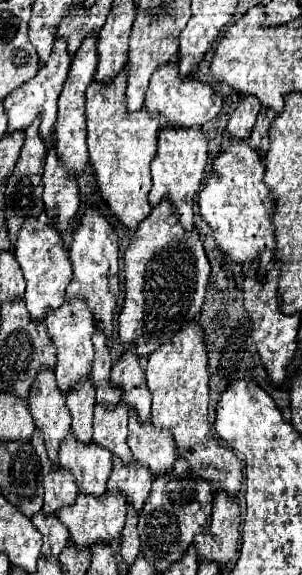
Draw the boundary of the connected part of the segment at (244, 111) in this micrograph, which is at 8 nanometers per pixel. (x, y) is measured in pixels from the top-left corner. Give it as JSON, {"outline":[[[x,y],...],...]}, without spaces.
{"outline":[[[246,96],[240,102],[240,106],[234,110],[234,114],[230,116],[230,122],[226,126],[226,132],[232,138],[238,138],[238,140],[250,138],[250,132],[254,128],[254,122],[256,122],[258,112],[260,112],[260,102],[256,102],[256,98],[248,98]]]}

